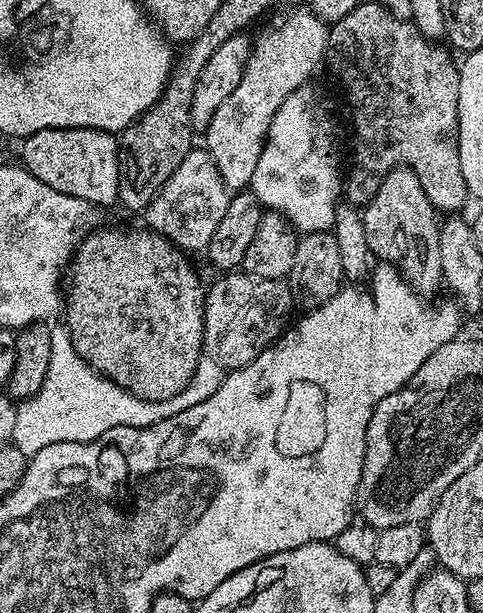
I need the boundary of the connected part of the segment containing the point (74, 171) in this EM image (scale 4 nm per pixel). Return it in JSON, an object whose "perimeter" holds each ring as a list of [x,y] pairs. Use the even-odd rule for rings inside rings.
{"perimeter":[[[46,128],[29,134],[19,143],[24,169],[42,184],[50,184],[66,196],[78,196],[101,208],[116,206],[119,196],[117,135],[94,128]]]}

